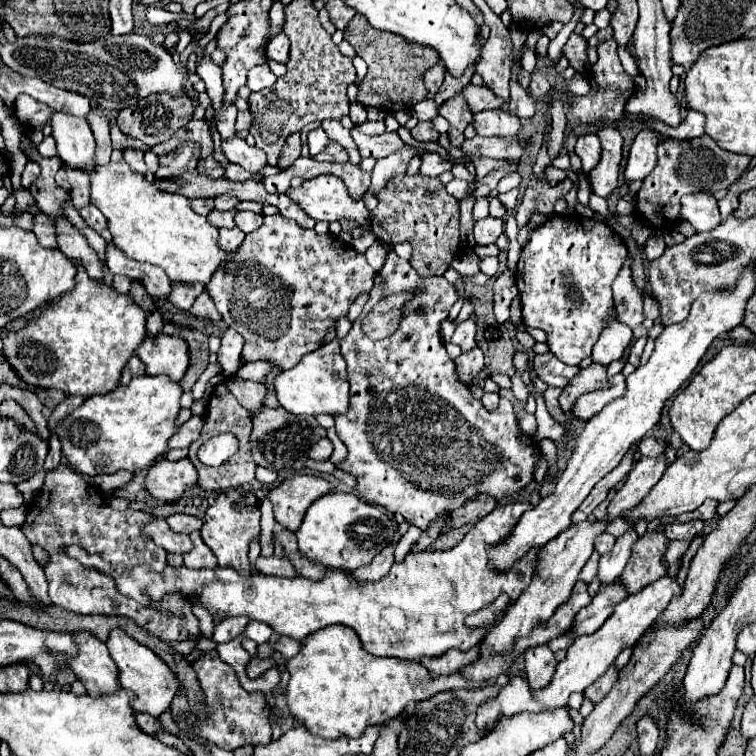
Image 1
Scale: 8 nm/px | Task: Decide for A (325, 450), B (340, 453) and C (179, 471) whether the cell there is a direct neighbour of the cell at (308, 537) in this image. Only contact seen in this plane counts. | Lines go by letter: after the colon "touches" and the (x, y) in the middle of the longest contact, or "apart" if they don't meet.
A: apart
B: apart
C: apart

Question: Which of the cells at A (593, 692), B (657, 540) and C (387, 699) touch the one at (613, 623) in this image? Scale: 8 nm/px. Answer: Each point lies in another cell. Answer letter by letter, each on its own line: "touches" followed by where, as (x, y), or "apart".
A: touches (598, 678)
B: touches (646, 586)
C: touches (507, 683)

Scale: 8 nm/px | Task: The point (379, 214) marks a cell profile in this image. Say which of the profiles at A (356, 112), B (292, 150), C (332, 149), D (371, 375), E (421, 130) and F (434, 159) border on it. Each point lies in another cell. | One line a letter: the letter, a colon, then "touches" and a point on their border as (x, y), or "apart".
A: apart
B: apart
C: apart
D: touches (417, 271)
E: apart
F: touches (428, 176)

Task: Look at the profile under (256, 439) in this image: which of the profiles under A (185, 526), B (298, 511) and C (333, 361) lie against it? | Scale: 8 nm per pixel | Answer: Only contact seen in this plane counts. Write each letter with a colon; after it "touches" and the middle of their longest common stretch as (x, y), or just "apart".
A: apart
B: touches (289, 477)
C: touches (293, 413)

